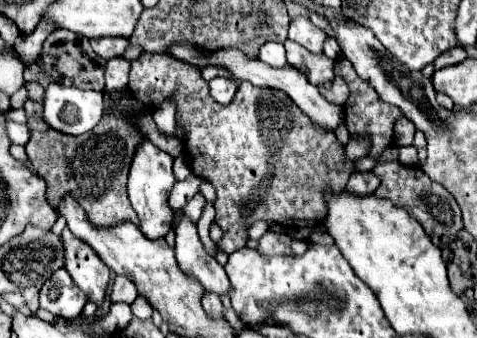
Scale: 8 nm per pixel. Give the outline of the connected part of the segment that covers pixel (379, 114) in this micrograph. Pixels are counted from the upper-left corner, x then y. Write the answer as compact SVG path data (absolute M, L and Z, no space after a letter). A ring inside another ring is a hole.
M337 61L337 67L335 67L335 73L341 75L349 89L351 89L351 95L347 99L347 103L343 105L343 111L345 111L345 117L347 117L347 127L349 127L349 133L353 135L369 135L371 137L371 151L369 155L377 157L383 153L383 149L387 149L391 143L393 143L393 125L395 121L401 117L401 111L385 101L379 99L379 95L373 91L373 87L369 87L355 71L353 71L353 65L351 63L343 63L343 61Z

